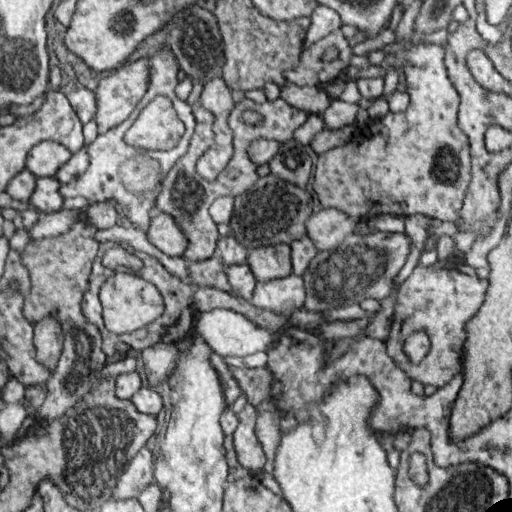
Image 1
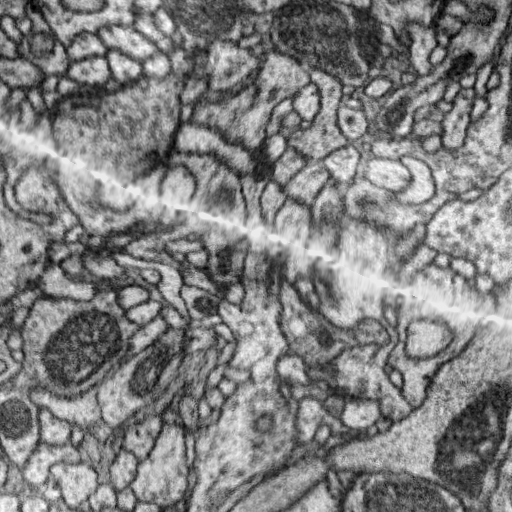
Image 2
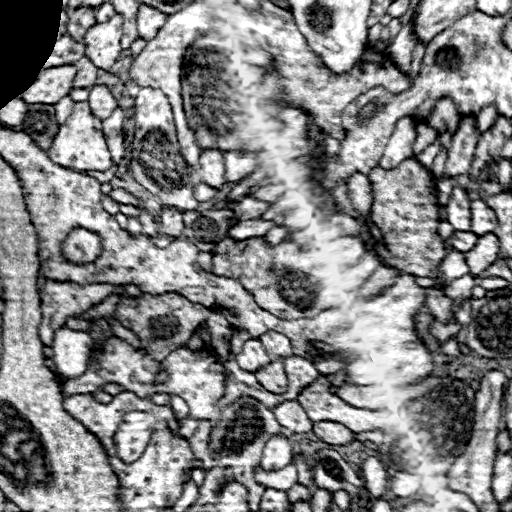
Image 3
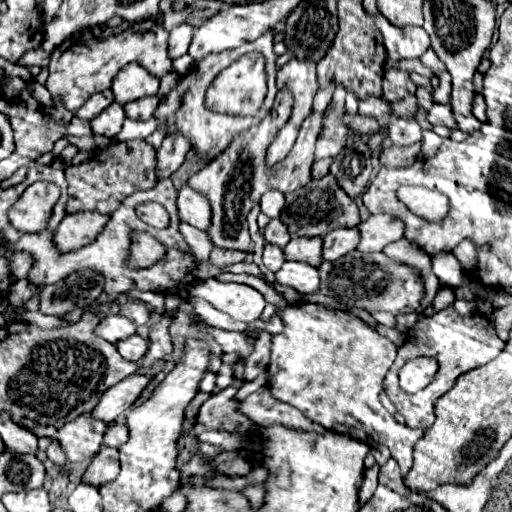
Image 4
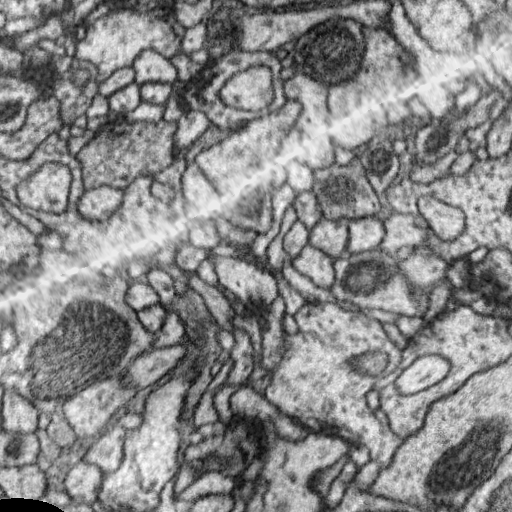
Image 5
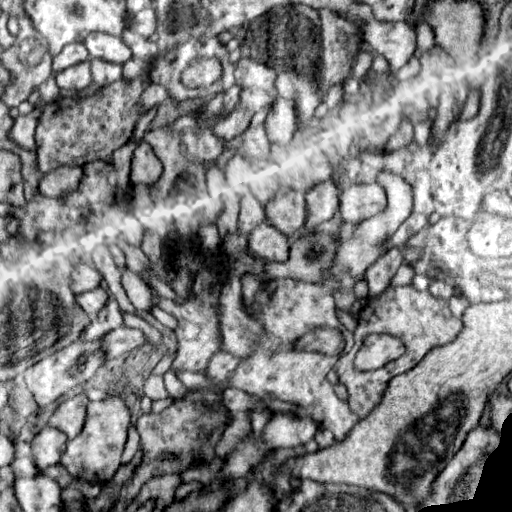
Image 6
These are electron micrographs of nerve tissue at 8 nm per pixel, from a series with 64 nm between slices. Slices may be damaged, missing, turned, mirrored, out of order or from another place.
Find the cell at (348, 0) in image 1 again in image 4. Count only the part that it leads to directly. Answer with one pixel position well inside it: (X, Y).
(458, 20)

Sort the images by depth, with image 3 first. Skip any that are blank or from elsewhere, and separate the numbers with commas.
3, 2, 6, 5, 4, 1

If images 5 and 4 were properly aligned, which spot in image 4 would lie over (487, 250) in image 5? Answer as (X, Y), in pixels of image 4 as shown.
(472, 237)

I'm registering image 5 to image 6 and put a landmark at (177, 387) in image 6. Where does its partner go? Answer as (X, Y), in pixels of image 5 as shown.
(221, 410)

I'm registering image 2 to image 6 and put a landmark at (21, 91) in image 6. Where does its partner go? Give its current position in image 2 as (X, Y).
(35, 86)

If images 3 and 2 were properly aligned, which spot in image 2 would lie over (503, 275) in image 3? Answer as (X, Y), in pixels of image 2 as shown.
(150, 20)

